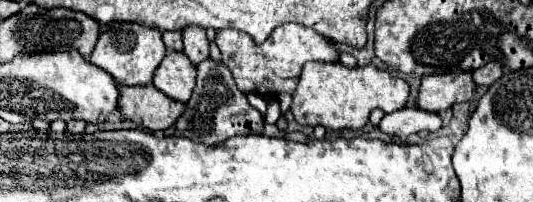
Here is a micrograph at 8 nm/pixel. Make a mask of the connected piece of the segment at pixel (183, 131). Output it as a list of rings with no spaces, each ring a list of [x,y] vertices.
[[[208,58],[206,62],[200,62],[196,70],[198,70],[198,80],[194,94],[186,102],[186,110],[174,124],[176,136],[184,136],[194,142],[210,146],[210,144],[220,144],[232,136],[262,134],[262,126],[264,126],[262,114],[254,106],[250,106],[246,94],[242,94],[236,88],[234,78],[224,64],[216,64],[212,58]]]

